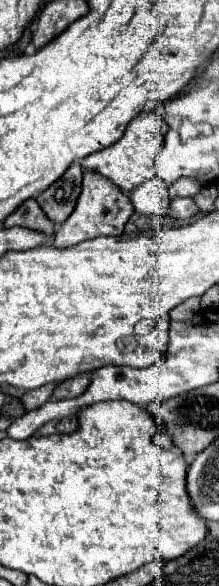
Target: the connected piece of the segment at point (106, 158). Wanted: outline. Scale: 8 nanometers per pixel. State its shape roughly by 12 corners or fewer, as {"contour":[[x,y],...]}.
{"contour":[[143,111],[81,161],[119,189],[157,177],[167,123]]}

